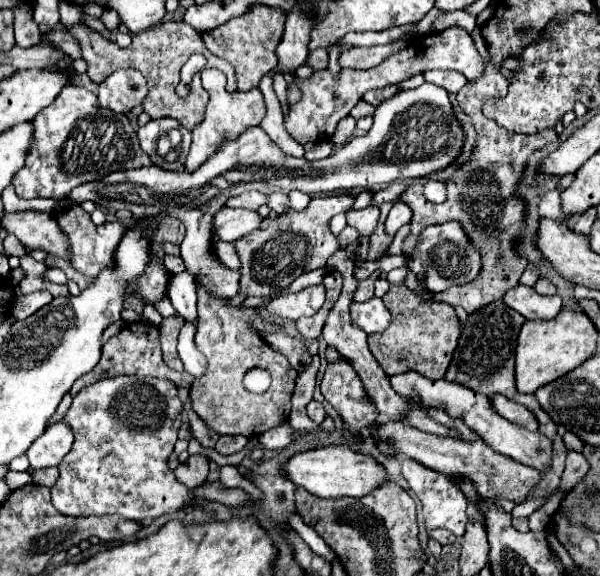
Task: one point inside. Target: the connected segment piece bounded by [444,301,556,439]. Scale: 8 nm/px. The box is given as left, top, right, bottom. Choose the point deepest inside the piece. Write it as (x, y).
(483, 361)

